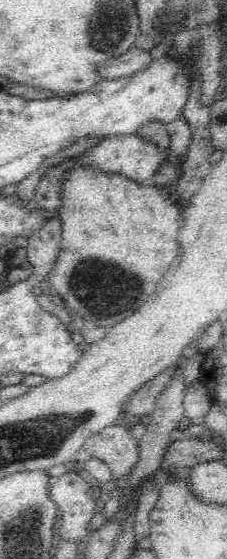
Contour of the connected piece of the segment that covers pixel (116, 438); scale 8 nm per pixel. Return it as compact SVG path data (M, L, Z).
M121 422L107 426L99 433L85 440L82 447L91 458L104 461L111 468L111 479L118 480L131 473L138 462L138 443L134 439L125 439L129 430Z

